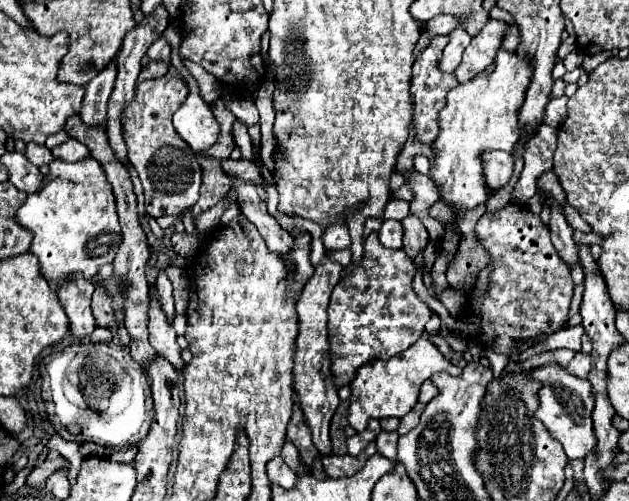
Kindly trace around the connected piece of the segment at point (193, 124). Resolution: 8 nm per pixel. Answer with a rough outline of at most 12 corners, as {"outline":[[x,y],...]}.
{"outline":[[178,55],[172,63],[189,88],[174,127],[194,151],[218,141],[218,121]]}

